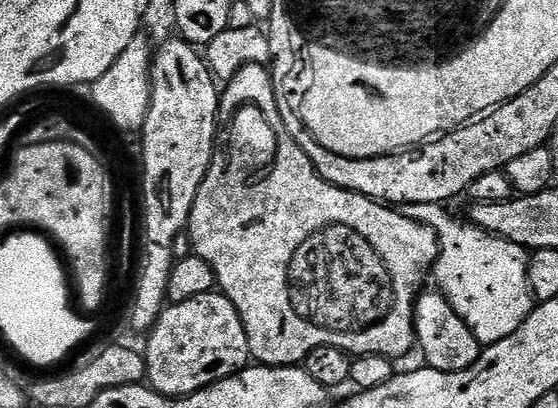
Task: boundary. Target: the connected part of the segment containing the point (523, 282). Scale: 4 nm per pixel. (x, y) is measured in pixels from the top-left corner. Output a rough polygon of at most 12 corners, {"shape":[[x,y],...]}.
{"shape":[[442,204],[405,214],[439,239],[433,280],[480,346],[537,301],[529,252]]}

